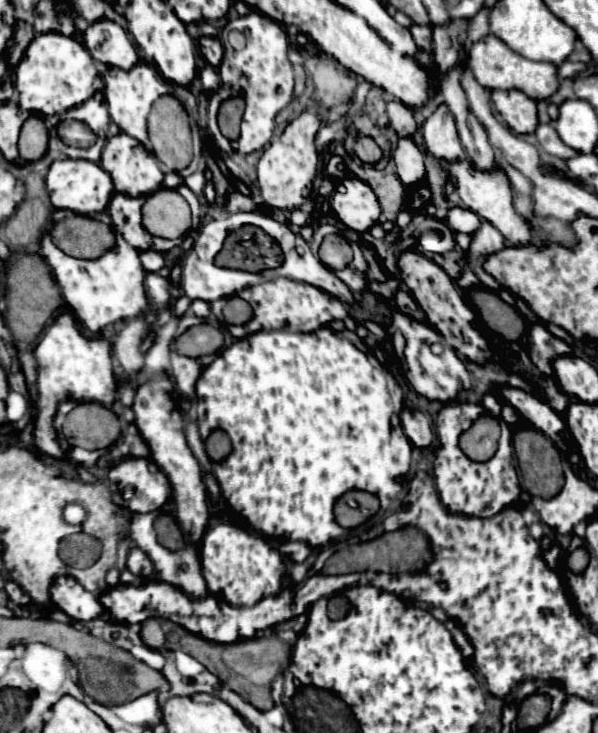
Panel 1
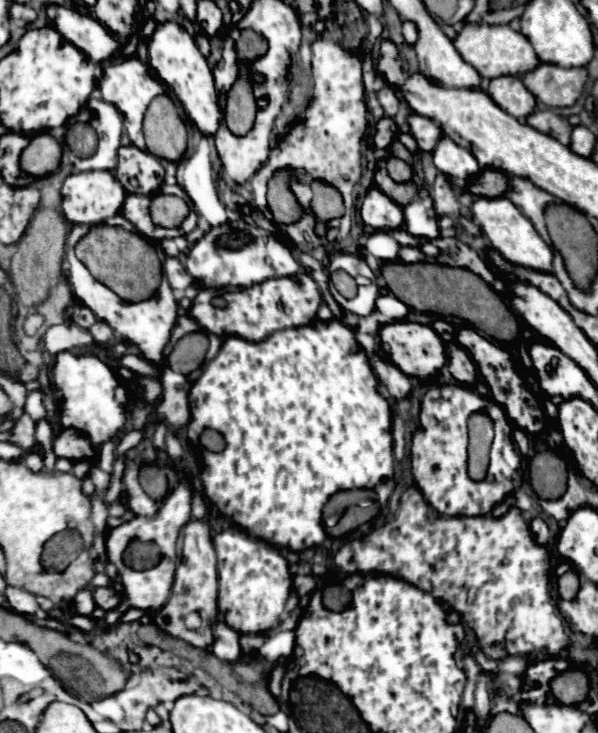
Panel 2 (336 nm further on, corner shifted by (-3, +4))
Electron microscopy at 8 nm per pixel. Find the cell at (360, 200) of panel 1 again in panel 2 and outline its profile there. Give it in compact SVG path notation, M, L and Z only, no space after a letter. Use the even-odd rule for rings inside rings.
M370 189L360 215L368 227L374 231L394 231L404 223L404 209L398 203L392 203L388 195L384 195L380 189Z

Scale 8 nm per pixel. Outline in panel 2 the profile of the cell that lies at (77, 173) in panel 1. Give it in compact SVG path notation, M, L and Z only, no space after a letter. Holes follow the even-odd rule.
M86 171L66 177L62 187L62 213L68 223L72 225L100 225L108 217L114 217L126 199L124 187L116 181L116 177L110 171Z

